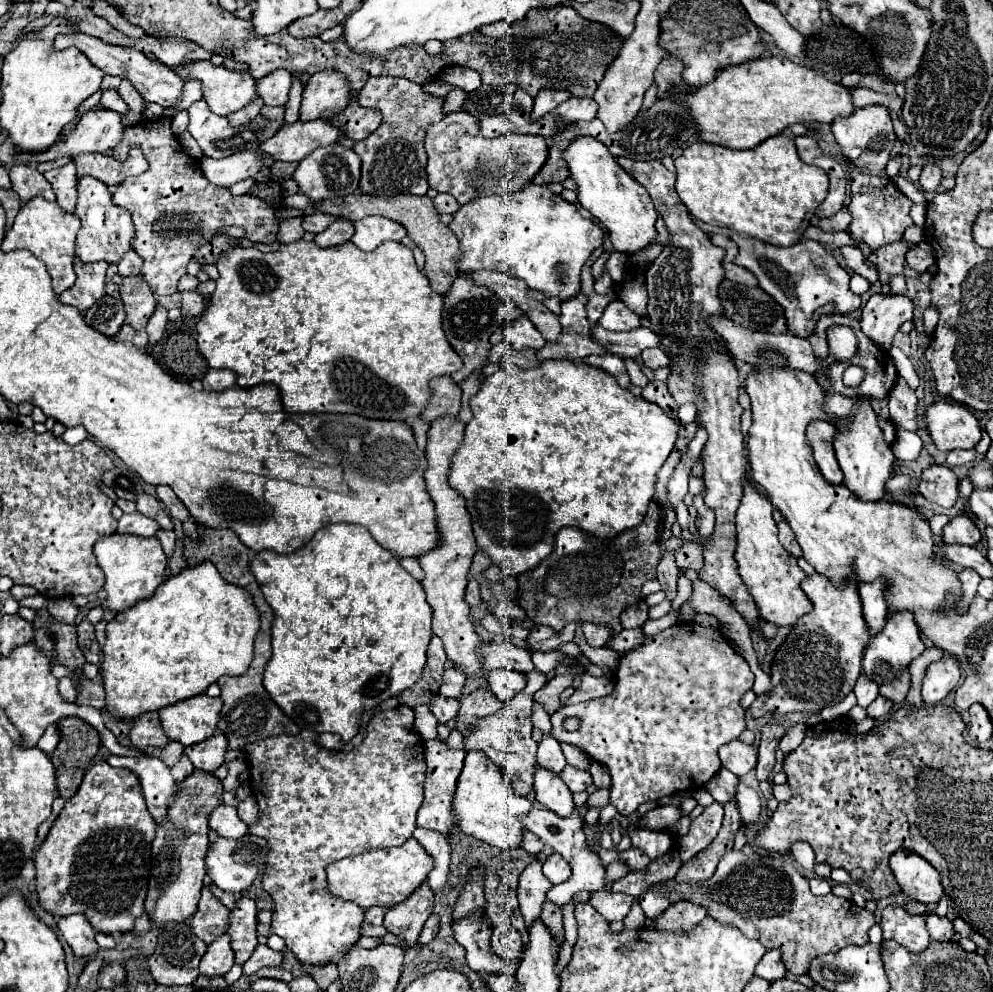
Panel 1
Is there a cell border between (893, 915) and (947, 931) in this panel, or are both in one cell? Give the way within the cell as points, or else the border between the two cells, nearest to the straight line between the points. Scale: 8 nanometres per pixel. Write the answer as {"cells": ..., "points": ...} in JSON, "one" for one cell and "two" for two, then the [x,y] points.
{"cells":"two","points":[[927,913],[926,926],[928,932],[930,933],[931,941]]}

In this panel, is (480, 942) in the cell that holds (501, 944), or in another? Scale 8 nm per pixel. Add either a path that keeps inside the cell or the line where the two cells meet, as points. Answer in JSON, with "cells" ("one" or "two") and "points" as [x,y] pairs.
{"cells":"two","points":[[492,926],[492,933],[490,938],[491,949],[504,962],[510,963],[511,965],[513,963],[519,963]]}

